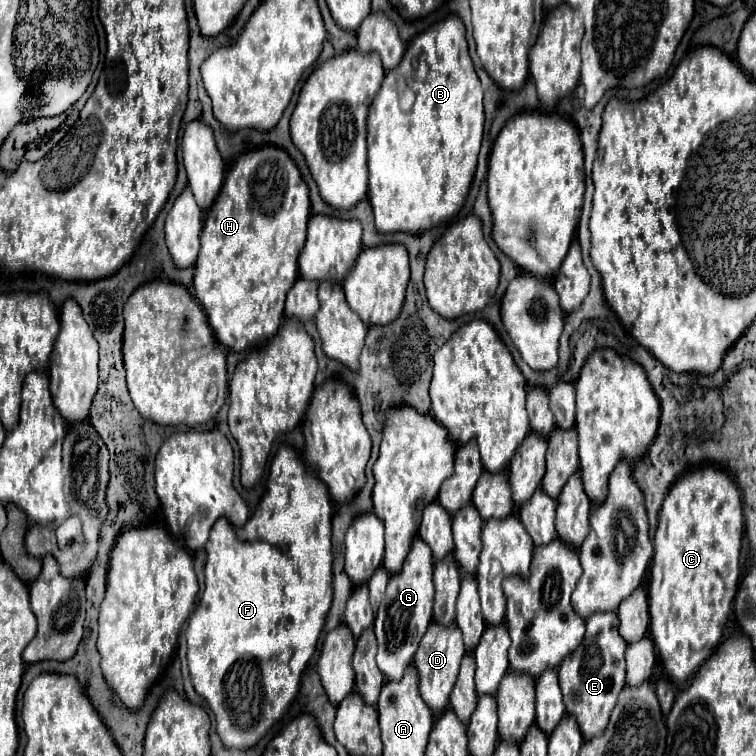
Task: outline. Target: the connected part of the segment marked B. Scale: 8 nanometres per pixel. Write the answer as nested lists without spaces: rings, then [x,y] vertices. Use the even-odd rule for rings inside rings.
[[[449,15],[443,21],[436,23],[424,34],[416,36],[404,54],[404,60],[386,74],[380,92],[376,94],[372,106],[370,106],[370,114],[368,114],[368,172],[370,172],[370,188],[368,188],[368,200],[372,204],[374,216],[376,216],[376,230],[378,232],[412,232],[412,234],[420,234],[426,232],[442,222],[446,222],[448,218],[452,218],[466,202],[470,186],[472,186],[472,178],[476,172],[476,164],[478,164],[478,152],[480,152],[480,142],[484,136],[484,108],[482,108],[482,86],[478,80],[478,74],[472,66],[472,60],[468,56],[468,42],[464,36],[464,24],[460,22],[460,18],[456,15]],[[406,92],[414,92],[416,100],[412,102],[412,106],[402,106],[402,94]]]

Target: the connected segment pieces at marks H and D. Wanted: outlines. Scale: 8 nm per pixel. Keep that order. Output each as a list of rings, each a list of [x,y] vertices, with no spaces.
[[[264,146],[238,158],[226,176],[224,188],[210,208],[202,234],[200,254],[194,272],[194,292],[202,304],[218,342],[234,352],[242,352],[254,344],[262,344],[276,334],[282,322],[286,292],[298,280],[298,252],[306,240],[306,224],[310,218],[308,186],[292,158],[276,146]]]
[[[432,622],[428,626],[428,632],[424,634],[424,640],[420,642],[420,648],[416,650],[412,664],[414,664],[416,674],[418,674],[420,696],[430,706],[434,716],[440,716],[440,712],[444,712],[444,708],[448,708],[448,696],[454,688],[458,668],[460,668],[464,654],[466,654],[464,642],[462,642],[462,636],[460,636],[460,630],[456,628],[456,624],[450,624],[450,628],[442,628],[440,624]]]

